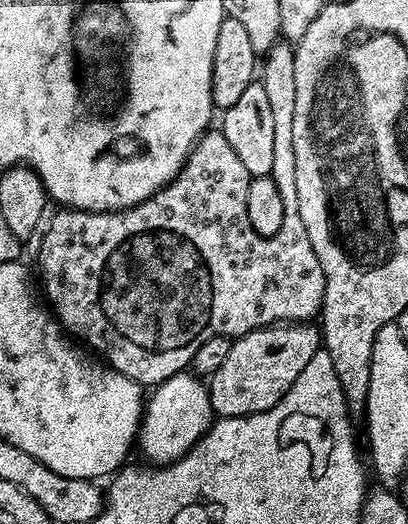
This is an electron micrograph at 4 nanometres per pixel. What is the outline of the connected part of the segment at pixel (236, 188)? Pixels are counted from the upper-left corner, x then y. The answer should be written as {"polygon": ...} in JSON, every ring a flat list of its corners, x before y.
{"polygon":[[219,130,208,133,207,140,213,143,213,157,209,164,201,150,194,150,180,176,166,188,160,188,155,195,147,198,142,204,133,208,125,208,121,212,84,212,78,208,62,207,48,217,47,227,41,240,41,280,43,296,51,305,51,311,66,333,72,334,78,341,86,340,88,347,99,354,100,359,110,364,115,370,127,374,135,383,142,386,156,386,165,380,170,380,178,372,184,372,195,358,195,350,207,342,207,338,228,336,236,338,245,336,256,328,268,328,282,322,309,322,320,313,325,279,319,258,315,258,315,250,311,246,311,238,307,232,283,232,274,236,261,236,251,226,251,218,247,218,247,186,250,177,235,155,235,150,227,142,227,138]]}

